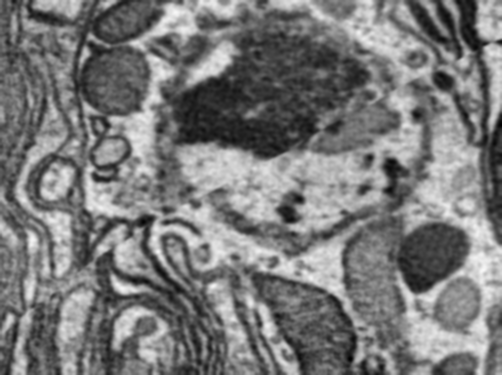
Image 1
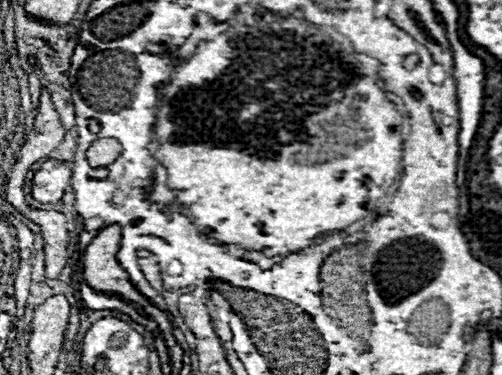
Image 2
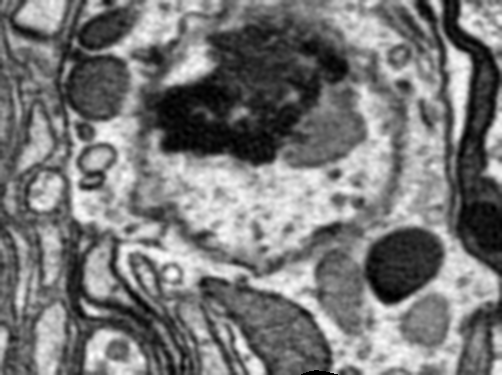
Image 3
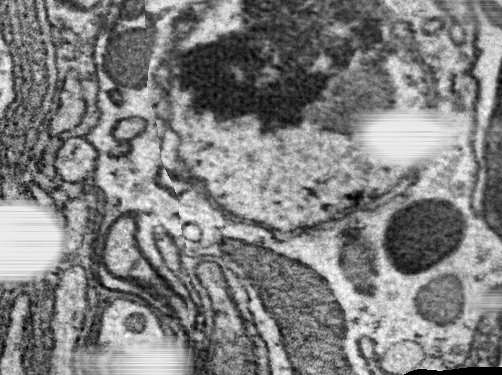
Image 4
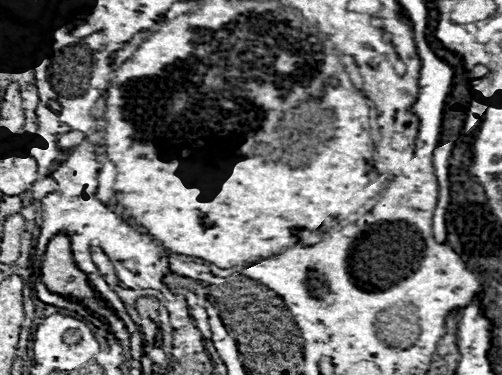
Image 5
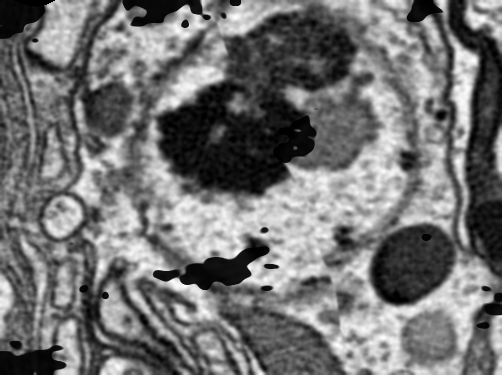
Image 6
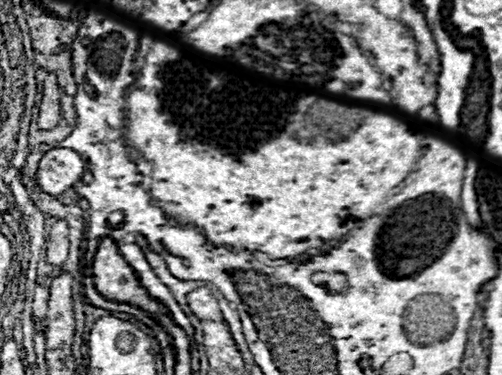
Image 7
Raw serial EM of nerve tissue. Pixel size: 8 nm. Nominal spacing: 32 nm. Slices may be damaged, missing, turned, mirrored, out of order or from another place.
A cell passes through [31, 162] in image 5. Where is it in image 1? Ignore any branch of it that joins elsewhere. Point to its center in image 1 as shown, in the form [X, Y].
[56, 183]

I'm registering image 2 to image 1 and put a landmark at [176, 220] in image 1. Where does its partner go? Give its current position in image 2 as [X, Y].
[150, 233]

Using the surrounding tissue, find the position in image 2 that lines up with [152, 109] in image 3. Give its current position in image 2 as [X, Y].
[161, 104]

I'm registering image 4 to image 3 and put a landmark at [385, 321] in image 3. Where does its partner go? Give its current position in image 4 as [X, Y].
[401, 293]

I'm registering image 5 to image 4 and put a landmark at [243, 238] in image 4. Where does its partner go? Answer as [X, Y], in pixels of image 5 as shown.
[182, 270]

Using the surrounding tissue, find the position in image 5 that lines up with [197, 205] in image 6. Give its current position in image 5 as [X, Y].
[150, 173]

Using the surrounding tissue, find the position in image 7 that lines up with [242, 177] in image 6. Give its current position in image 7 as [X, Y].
[237, 135]

